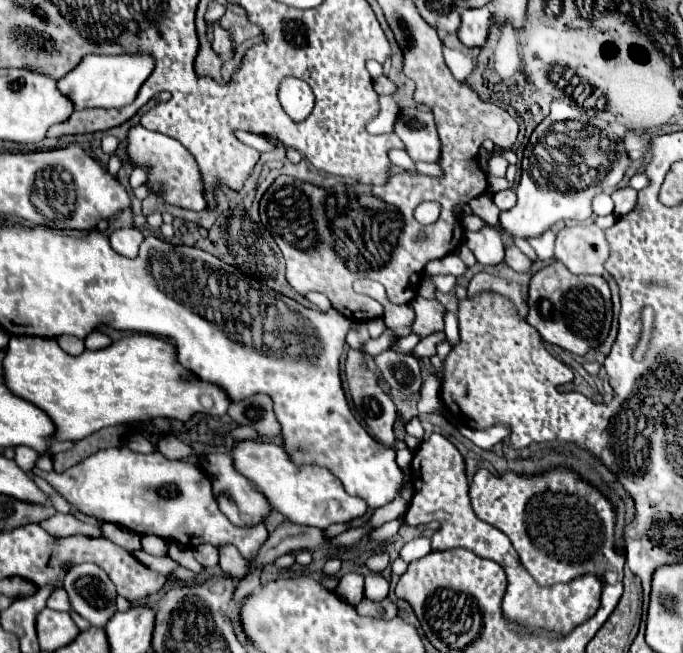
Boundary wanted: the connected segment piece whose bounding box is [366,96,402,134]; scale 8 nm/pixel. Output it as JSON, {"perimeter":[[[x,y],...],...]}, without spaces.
{"perimeter":[[[380,96],[380,112],[378,116],[366,126],[366,130],[370,134],[386,134],[386,132],[394,132],[394,124],[396,124],[396,118],[400,116],[402,108],[400,104],[390,98],[390,96]]]}

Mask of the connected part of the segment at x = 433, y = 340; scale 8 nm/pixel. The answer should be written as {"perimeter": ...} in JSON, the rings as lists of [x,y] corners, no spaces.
{"perimeter":[[[440,332],[440,334],[430,334],[430,336],[422,338],[412,352],[418,354],[420,358],[430,358],[430,356],[436,352],[436,346],[438,346],[442,340],[446,340],[444,332]]]}

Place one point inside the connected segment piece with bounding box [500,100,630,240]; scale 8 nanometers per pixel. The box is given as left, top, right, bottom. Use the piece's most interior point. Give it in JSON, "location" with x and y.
{"location":[570,157]}

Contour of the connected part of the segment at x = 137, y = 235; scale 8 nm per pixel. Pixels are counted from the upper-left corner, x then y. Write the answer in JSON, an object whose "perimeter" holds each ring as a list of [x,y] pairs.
{"perimeter":[[[120,228],[110,234],[112,250],[122,256],[128,256],[128,258],[138,256],[138,248],[140,248],[142,240],[144,240],[144,236],[138,228]]]}

